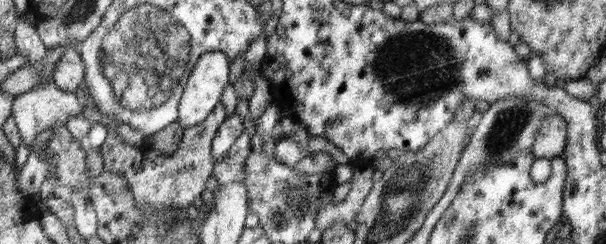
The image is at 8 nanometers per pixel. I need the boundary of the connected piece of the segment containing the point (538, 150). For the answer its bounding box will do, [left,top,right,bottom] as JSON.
[530,116,567,158]

